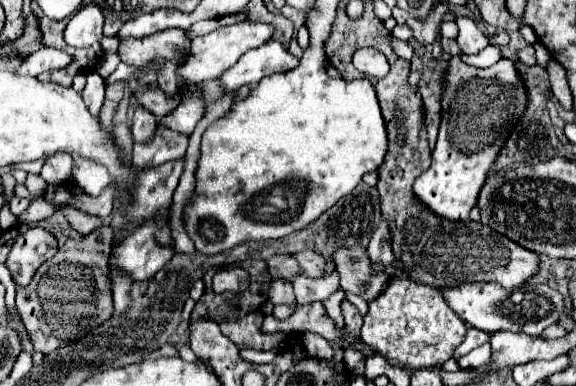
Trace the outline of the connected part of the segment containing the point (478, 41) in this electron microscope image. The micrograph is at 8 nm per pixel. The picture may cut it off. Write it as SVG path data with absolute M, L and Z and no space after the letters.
M459 17L457 25L459 25L457 43L459 43L459 47L465 55L475 55L475 53L483 51L489 45L489 39L479 31L479 27L475 25L473 19Z

